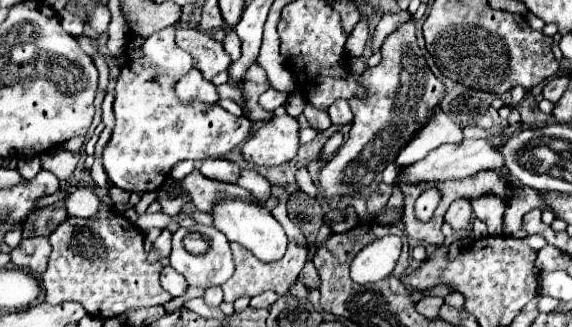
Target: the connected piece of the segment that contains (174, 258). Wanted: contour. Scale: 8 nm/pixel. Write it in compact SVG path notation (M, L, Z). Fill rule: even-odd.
M194 225L194 227L190 227L190 229L180 227L180 229L174 233L170 263L172 263L172 267L174 267L178 273L182 273L182 275L186 277L188 285L200 287L200 289L208 289L208 287L214 287L214 285L222 285L222 283L224 283L228 277L232 277L232 273L234 273L234 259L232 259L232 251L230 251L228 239L226 239L224 233L220 233L218 229L214 229L214 227L204 227L204 225ZM188 233L200 233L200 235L208 241L206 253L202 253L202 255L192 255L192 253L188 253L188 251L184 249L182 239L184 239Z

